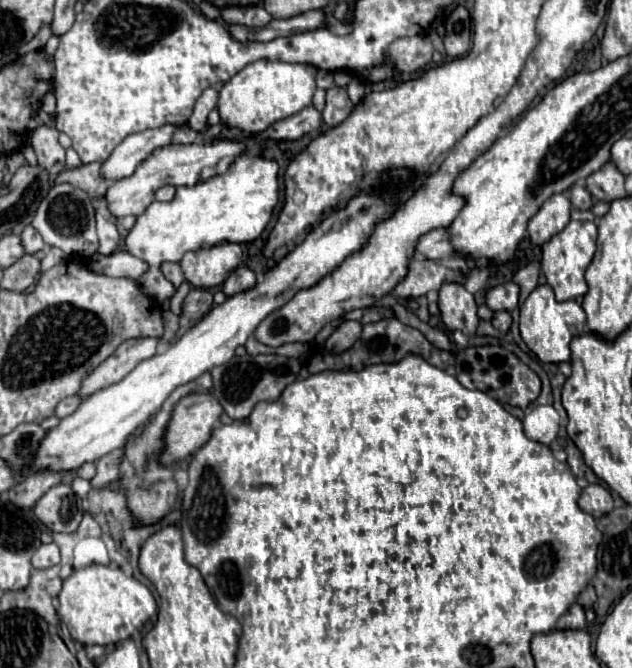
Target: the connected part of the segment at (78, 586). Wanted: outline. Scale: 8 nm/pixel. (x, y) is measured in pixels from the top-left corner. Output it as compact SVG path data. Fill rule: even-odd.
M91 564L87 568L73 570L73 574L63 580L63 590L59 592L57 614L61 622L69 628L71 638L81 644L115 644L129 638L139 630L157 610L155 598L145 584L137 578L127 576L115 564Z

